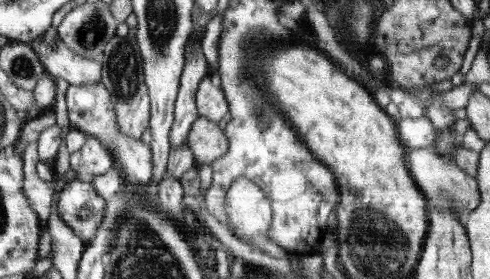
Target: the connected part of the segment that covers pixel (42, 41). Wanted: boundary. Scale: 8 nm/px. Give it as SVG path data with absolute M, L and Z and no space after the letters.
M55 26L29 44L52 78L62 78L70 86L87 86L102 81L100 59L88 59L67 47Z

